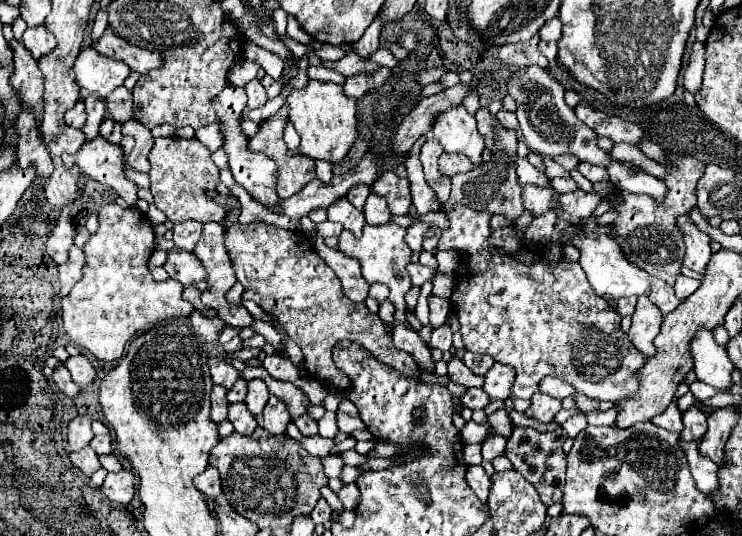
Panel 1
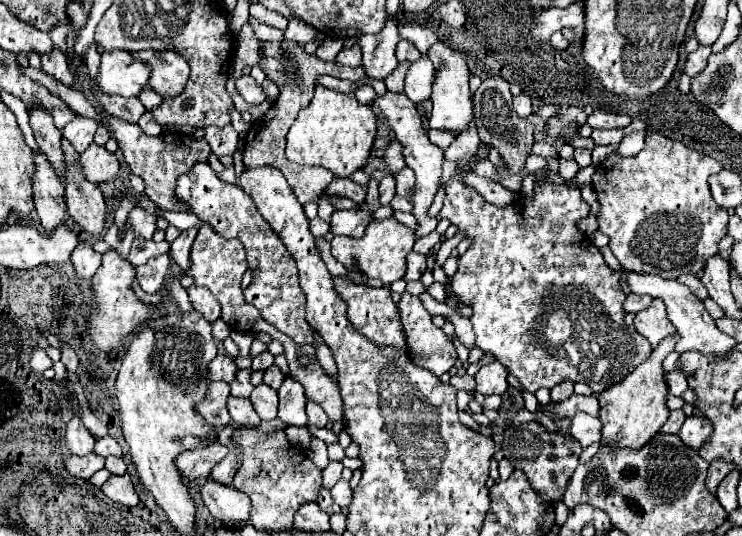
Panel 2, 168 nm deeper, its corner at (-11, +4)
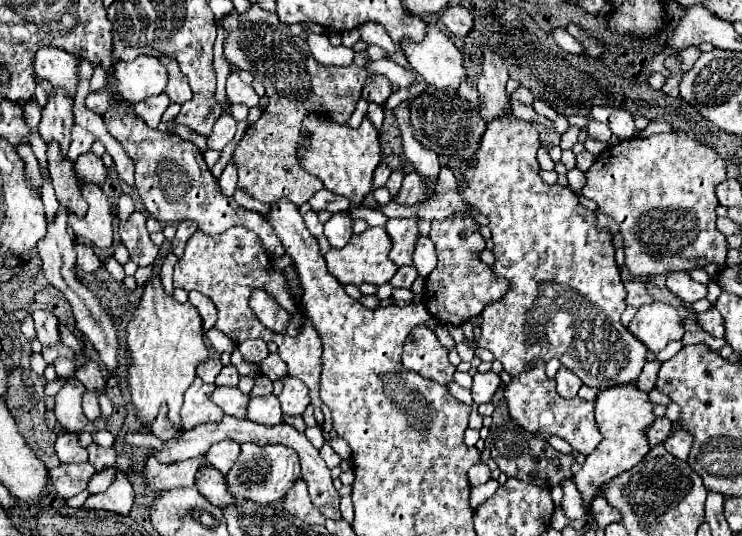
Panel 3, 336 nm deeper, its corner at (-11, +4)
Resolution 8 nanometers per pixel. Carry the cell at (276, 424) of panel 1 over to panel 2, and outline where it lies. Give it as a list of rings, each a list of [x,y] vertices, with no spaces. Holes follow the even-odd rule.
[[[287,376],[277,392],[279,392],[279,420],[283,420],[287,426],[305,426],[307,398],[303,396],[303,388],[299,388],[299,382]]]

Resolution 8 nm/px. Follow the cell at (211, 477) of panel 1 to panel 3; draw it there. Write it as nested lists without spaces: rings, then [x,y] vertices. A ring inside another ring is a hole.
[[[223,440],[223,442],[213,444],[213,446],[209,448],[209,452],[207,452],[205,458],[207,458],[207,462],[213,464],[221,474],[227,474],[229,468],[231,468],[231,464],[237,460],[239,452],[241,452],[241,446],[239,446],[237,442],[233,442],[233,440]]]

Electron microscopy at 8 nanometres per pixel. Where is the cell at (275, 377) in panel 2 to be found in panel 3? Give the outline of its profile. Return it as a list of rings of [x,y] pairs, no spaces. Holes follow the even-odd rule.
[[[259,376],[259,378],[255,380],[255,386],[253,386],[253,390],[249,392],[249,396],[251,396],[251,398],[257,398],[257,396],[271,394],[271,392],[273,392],[273,382],[271,382],[269,378],[265,378],[265,376]]]

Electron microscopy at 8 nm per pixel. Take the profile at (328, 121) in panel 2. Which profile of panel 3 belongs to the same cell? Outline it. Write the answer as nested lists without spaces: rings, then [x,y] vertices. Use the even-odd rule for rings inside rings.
[[[309,114],[303,122],[303,128],[311,138],[311,146],[307,148],[307,152],[303,150],[299,154],[303,168],[309,174],[317,176],[327,190],[337,192],[337,196],[343,196],[361,206],[361,202],[373,188],[373,172],[379,164],[381,154],[379,136],[373,124],[365,118],[357,130],[351,130],[347,124],[335,124],[319,114]]]

